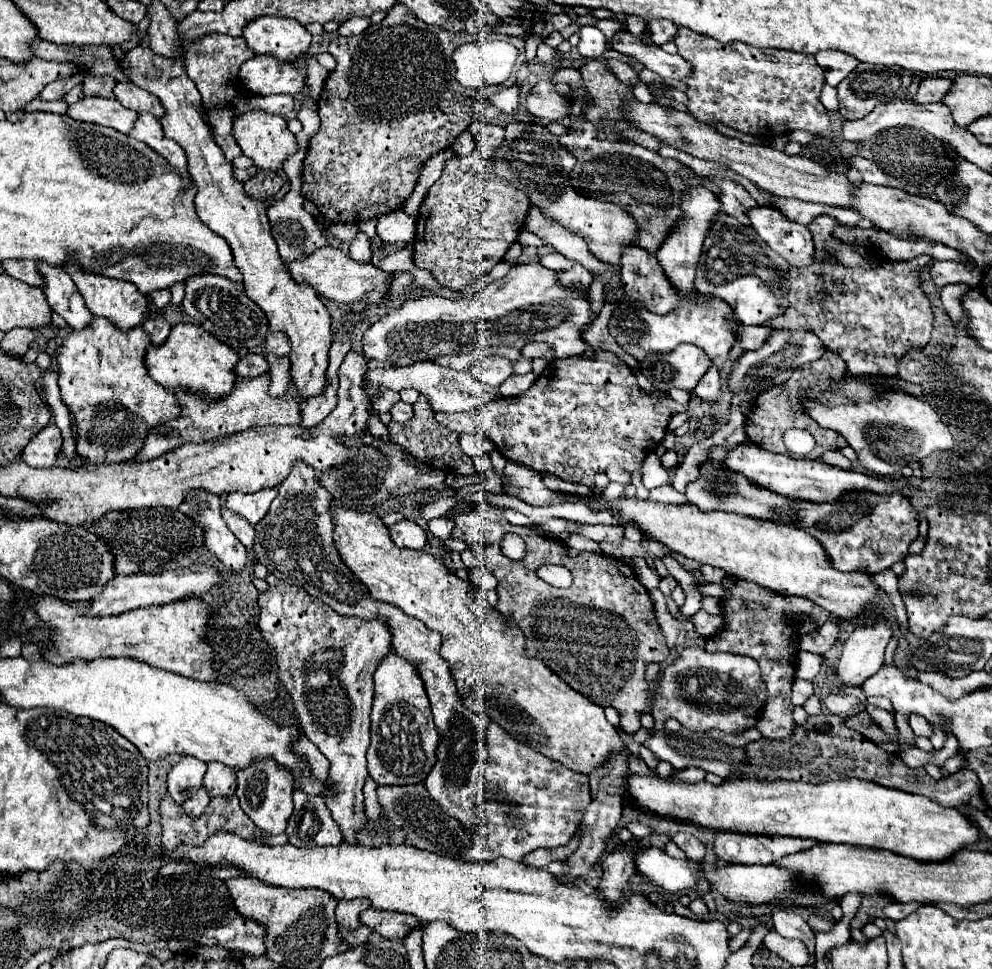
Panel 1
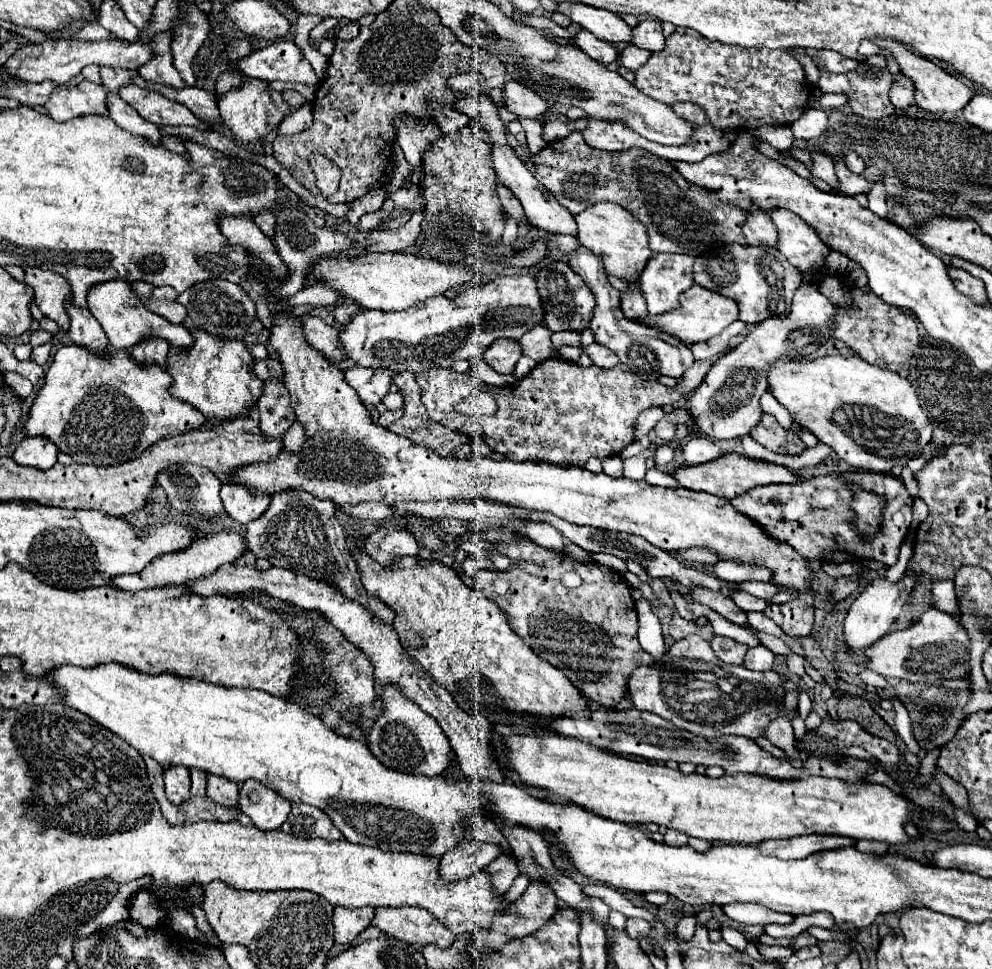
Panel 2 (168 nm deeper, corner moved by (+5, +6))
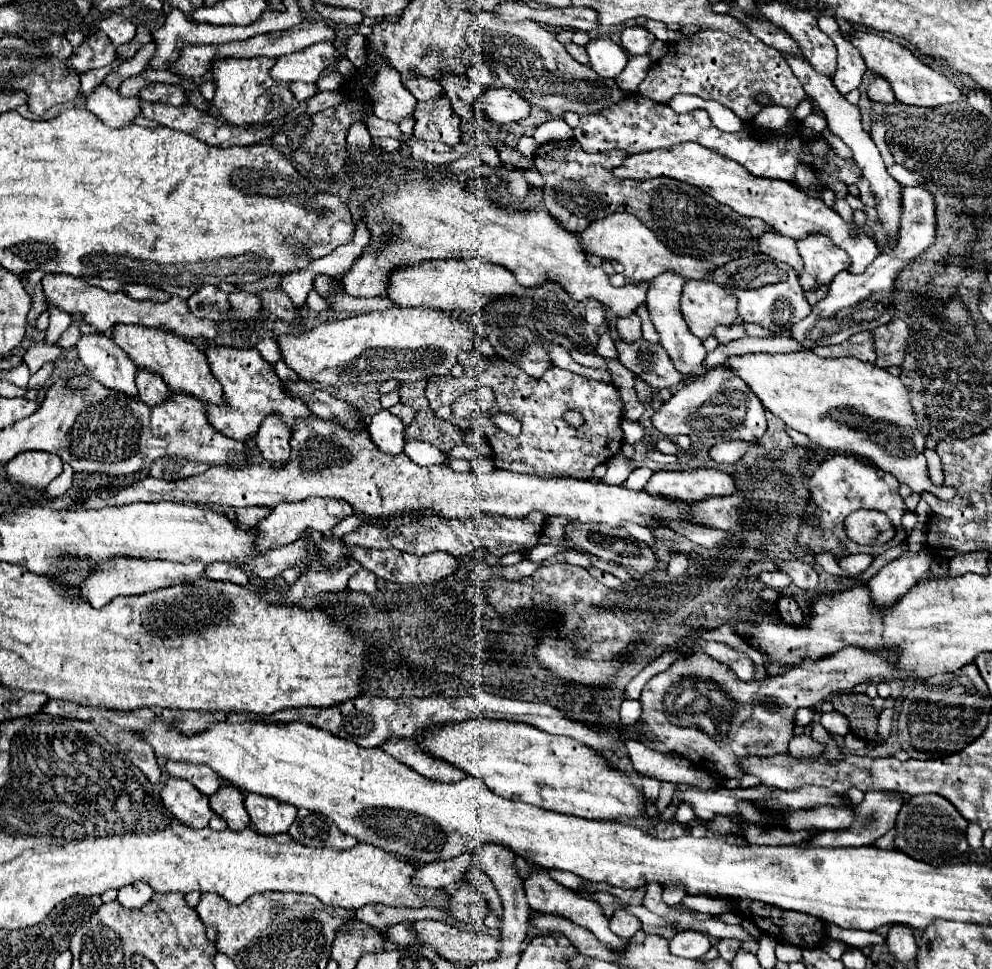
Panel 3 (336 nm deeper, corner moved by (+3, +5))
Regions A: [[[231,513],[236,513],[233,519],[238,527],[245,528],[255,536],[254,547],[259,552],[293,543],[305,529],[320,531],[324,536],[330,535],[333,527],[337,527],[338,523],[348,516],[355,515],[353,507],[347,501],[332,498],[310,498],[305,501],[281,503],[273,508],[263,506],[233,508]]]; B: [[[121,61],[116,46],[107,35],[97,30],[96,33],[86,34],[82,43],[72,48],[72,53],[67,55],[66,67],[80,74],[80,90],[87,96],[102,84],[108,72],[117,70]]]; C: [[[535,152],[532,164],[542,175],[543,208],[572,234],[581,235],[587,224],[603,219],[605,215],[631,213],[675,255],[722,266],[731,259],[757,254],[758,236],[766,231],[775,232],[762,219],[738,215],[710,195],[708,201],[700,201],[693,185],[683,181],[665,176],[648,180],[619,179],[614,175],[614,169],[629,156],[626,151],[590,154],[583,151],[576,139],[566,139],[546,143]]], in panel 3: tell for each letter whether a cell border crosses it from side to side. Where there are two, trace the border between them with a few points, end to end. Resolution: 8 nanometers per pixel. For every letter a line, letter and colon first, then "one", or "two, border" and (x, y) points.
A: two, border (272, 508), (266, 516), (246, 529)
B: two, border (120, 62), (117, 61), (107, 67), (93, 68), (80, 75)
C: one

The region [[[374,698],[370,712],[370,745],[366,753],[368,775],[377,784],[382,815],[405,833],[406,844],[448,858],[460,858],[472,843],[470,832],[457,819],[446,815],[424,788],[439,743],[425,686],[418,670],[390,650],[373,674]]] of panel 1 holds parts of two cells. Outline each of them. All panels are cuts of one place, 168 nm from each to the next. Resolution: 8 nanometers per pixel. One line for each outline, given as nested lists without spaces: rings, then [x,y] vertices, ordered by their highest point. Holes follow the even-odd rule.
[[[390,650],[373,674],[374,698],[370,712],[370,745],[366,753],[368,775],[377,785],[424,783],[439,743],[425,686],[418,670],[407,659]]]
[[[424,783],[401,786],[377,785],[376,791],[382,815],[386,816],[386,820],[394,827],[405,833],[406,844],[409,846],[456,859],[462,859],[462,854],[470,848],[470,832],[466,831],[457,819],[446,815],[446,812],[438,807],[429,791],[424,788]]]

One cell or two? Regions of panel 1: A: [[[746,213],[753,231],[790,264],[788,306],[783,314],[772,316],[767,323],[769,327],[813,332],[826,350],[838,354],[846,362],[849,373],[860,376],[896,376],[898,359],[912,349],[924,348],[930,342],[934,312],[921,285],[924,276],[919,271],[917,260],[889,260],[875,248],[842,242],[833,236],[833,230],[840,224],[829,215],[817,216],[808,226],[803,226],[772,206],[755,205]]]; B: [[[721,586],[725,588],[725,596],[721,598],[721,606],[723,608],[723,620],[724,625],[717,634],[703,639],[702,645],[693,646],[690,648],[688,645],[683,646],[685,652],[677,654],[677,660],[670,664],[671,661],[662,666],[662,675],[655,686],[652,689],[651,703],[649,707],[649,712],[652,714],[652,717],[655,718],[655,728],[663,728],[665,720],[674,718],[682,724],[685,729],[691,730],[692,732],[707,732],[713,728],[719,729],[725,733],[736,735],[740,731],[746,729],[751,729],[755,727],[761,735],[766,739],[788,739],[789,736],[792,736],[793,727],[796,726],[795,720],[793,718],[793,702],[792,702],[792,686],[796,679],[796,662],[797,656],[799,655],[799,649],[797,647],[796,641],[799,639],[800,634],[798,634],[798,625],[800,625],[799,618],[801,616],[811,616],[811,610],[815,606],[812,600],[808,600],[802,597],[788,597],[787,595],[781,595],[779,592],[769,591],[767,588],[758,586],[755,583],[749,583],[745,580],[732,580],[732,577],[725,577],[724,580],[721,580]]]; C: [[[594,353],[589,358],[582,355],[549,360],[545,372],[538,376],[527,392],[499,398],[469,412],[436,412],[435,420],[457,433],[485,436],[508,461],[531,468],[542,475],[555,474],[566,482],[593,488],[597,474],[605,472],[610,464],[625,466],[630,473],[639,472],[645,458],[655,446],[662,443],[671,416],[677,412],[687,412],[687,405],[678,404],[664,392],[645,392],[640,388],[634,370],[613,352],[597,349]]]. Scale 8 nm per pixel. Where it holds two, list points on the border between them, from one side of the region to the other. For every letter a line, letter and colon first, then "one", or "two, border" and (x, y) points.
A: two, border (808, 226), (807, 229), (813, 243), (812, 262), (804, 268), (799, 266), (790, 267)
B: two, border (702, 644), (709, 652), (722, 651), (750, 656), (759, 666), (766, 695), (754, 726)
C: one

